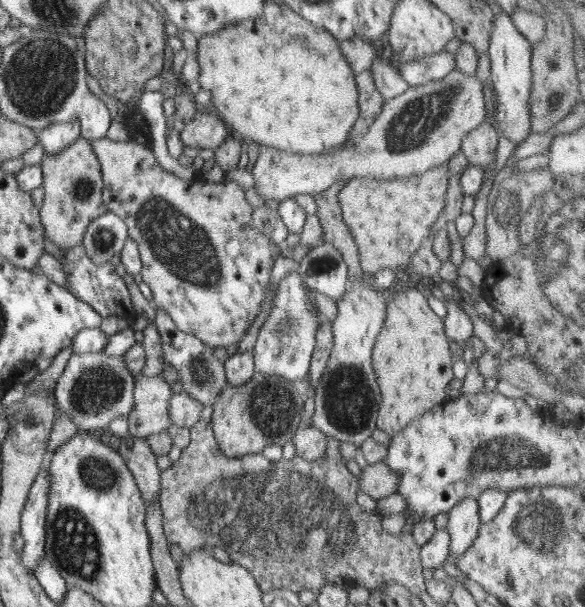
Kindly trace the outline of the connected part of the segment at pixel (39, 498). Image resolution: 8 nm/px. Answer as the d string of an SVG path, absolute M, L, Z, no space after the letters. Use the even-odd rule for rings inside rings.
M45 466L37 474L29 491L20 516L20 534L24 540L20 555L22 565L31 573L46 558L46 512L49 504L48 494L53 481L49 479L49 470Z

